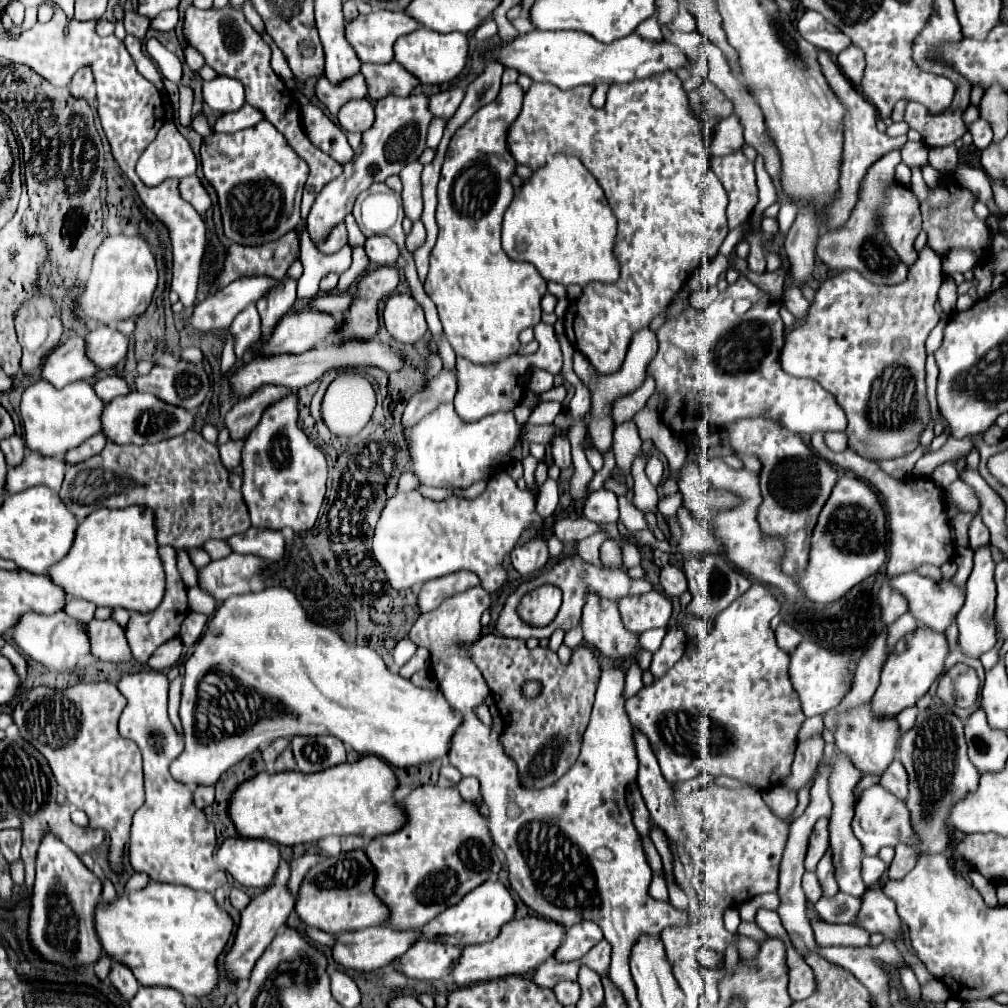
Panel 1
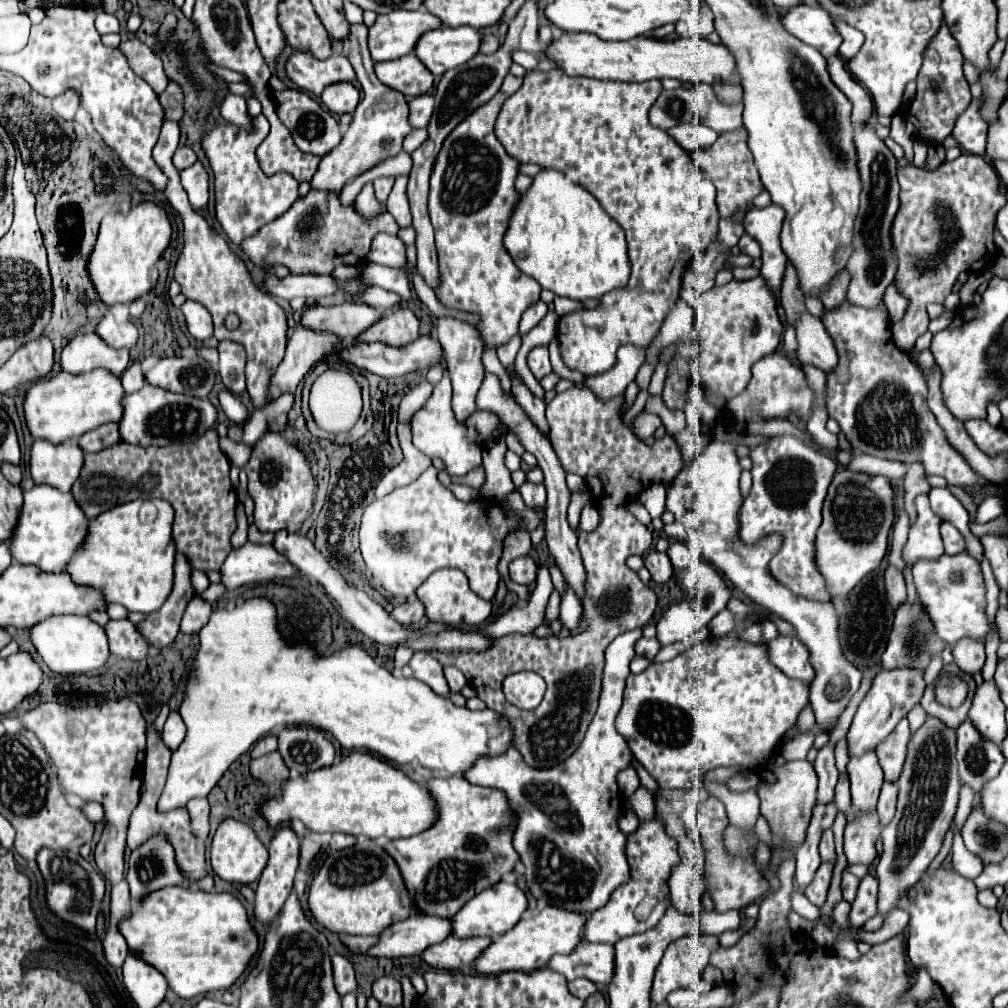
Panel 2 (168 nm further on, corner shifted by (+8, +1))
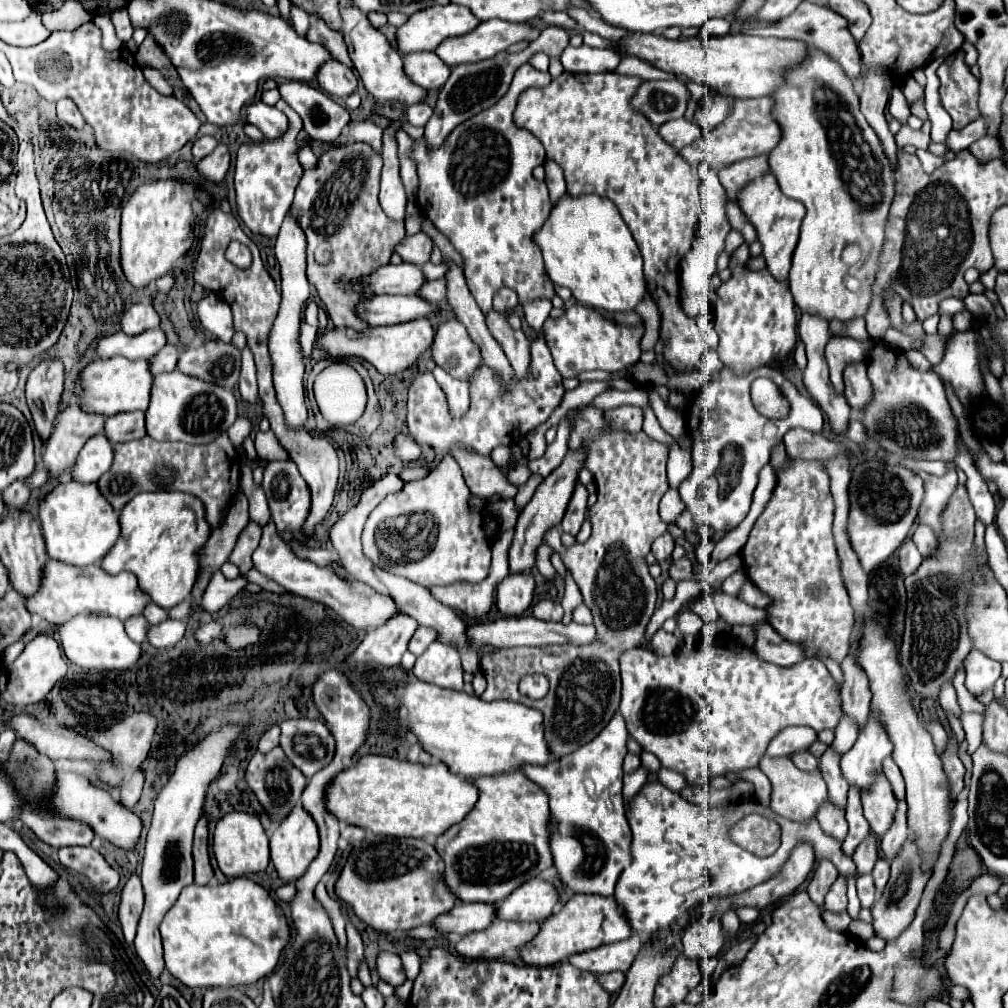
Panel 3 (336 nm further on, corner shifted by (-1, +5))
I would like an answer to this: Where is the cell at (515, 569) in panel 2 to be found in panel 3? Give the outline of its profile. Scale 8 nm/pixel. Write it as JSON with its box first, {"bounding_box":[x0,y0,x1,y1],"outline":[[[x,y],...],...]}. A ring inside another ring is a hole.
{"bounding_box":[495,571,535,615],"outline":[[[531,571],[509,573],[497,587],[495,605],[505,615],[521,615],[533,601],[535,577]]]}

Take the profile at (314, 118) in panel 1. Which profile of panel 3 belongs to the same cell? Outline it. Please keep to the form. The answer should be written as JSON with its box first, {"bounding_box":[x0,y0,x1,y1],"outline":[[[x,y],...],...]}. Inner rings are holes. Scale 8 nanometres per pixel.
{"bounding_box":[279,81,349,143],"outline":[[[303,81],[279,83],[281,99],[301,117],[303,129],[315,141],[333,143],[349,125],[349,113],[327,93]]]}

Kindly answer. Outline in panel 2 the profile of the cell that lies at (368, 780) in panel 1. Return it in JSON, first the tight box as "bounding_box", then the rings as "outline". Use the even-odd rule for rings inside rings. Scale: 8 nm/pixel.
{"bounding_box":[262,753,438,839],"outline":[[[350,753],[338,765],[288,779],[280,801],[266,801],[262,815],[272,827],[290,819],[300,819],[314,833],[340,831],[370,839],[402,839],[430,829],[434,819],[438,819],[438,809],[424,783],[412,781],[404,771],[368,753]]]}

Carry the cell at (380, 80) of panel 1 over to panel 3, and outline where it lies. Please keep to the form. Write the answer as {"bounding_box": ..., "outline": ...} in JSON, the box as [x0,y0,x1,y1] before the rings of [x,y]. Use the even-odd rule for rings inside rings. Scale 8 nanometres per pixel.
{"bounding_box":[403,51,449,91],"outline":[[[419,51],[419,53],[405,55],[403,69],[405,69],[405,75],[415,85],[427,91],[439,89],[449,77],[449,67],[433,51]]]}

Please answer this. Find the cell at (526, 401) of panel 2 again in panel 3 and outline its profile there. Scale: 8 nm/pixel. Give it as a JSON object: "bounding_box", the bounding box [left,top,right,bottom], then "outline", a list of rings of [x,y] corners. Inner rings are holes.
{"bounding_box":[487,311,531,379],"outline":[[[495,311],[487,315],[487,327],[491,335],[501,343],[515,375],[519,379],[527,377],[529,373],[529,363],[531,363],[531,353],[529,353],[529,339],[523,335],[523,331],[513,331],[507,319]]]}

